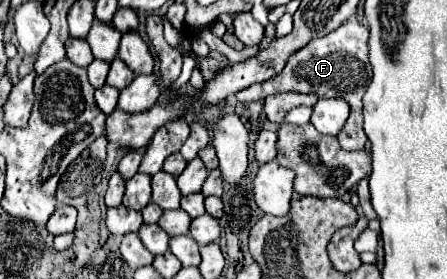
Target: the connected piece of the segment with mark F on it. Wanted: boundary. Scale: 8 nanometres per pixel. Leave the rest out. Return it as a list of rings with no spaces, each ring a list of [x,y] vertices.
[[[352,19],[340,25],[336,31],[312,39],[306,47],[296,51],[290,57],[290,63],[284,67],[282,73],[278,73],[274,79],[268,79],[264,83],[256,83],[240,93],[236,93],[238,101],[250,103],[250,101],[260,101],[266,99],[268,95],[276,93],[286,93],[286,91],[296,91],[296,93],[314,93],[318,97],[326,99],[344,99],[350,105],[350,115],[348,123],[344,129],[338,133],[338,143],[344,151],[362,151],[366,147],[366,133],[362,129],[362,95],[366,93],[366,87],[370,85],[372,79],[372,65],[368,61],[368,27],[362,25],[360,21]]]

